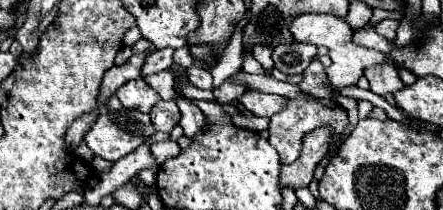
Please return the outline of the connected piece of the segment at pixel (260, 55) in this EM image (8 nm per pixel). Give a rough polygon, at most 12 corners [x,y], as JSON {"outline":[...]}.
{"outline":[[256,45],[253,57],[272,75],[274,63],[270,53],[272,49]]}

